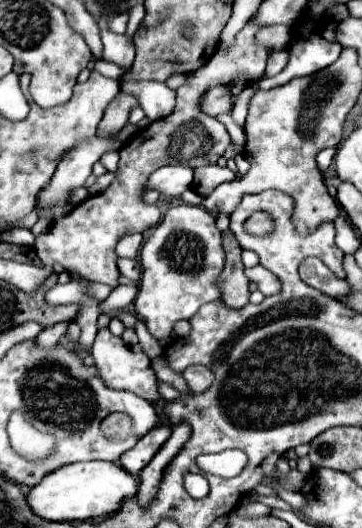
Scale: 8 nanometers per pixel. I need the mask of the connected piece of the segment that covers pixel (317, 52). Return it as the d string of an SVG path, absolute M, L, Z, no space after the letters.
M317 29L315 30L315 34L310 34L305 38L295 36L293 42L289 44L289 52L291 52L291 56L289 56L287 66L285 66L277 76L271 76L271 78L261 80L261 82L257 84L257 88L259 88L259 90L269 90L269 88L275 88L275 86L283 86L283 84L287 84L287 82L293 80L293 78L303 78L303 76L309 76L319 72L319 70L331 66L331 64L339 58L341 51L342 47L339 46L339 44L328 42L325 38L319 36L319 34L317 34Z

